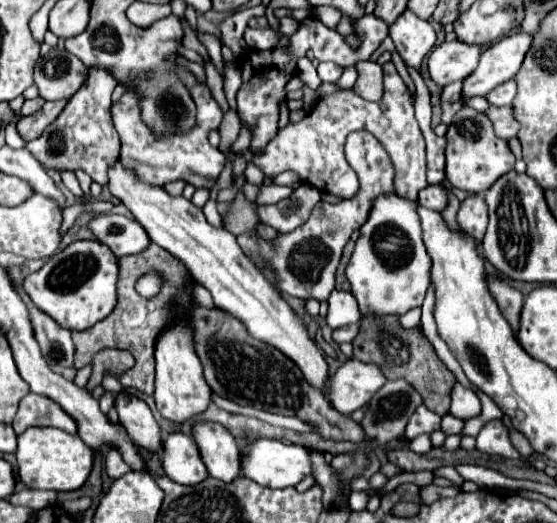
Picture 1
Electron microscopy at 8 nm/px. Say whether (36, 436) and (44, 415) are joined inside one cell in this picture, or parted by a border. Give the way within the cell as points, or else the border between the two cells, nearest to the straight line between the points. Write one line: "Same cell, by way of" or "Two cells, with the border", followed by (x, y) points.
Two cells, with the border (18, 436), (31, 427), (56, 427), (70, 434), (78, 434)

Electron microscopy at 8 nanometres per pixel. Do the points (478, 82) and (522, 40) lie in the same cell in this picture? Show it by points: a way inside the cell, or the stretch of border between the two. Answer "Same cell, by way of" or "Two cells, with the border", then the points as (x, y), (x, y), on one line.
Same cell, by way of (483, 86), (506, 51)

